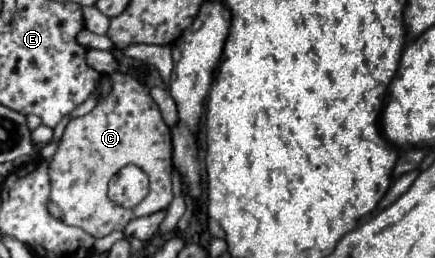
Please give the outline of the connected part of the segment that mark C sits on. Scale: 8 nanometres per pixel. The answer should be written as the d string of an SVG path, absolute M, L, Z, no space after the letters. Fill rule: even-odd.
M111 72L109 80L111 92L89 114L69 120L57 144L57 152L49 160L49 212L69 226L83 228L93 238L103 238L115 230L123 230L133 218L167 210L173 200L171 128L163 122L161 112L143 82L121 72ZM127 164L143 168L151 180L147 198L133 208L117 206L107 198L107 184L111 176Z

